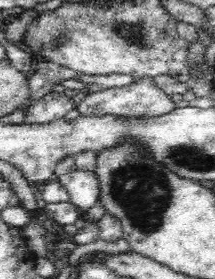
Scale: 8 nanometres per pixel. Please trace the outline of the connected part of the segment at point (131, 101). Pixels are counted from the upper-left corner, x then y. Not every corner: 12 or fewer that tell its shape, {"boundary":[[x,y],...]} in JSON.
{"boundary":[[152,76],[91,92],[80,113],[156,115],[175,107]]}

